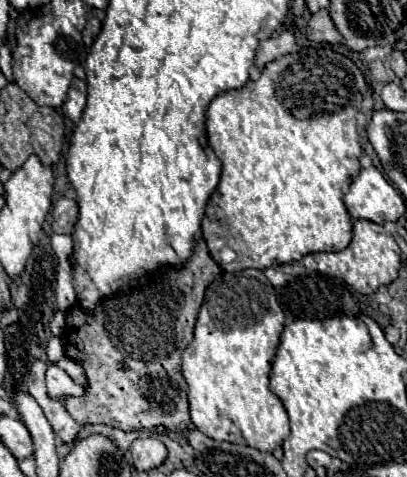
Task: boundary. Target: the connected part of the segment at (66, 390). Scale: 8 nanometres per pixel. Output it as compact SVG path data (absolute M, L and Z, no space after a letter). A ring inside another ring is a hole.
M50 365L46 371L46 386L49 396L69 394L79 397L84 394L84 388L75 384L65 371L52 366Z

